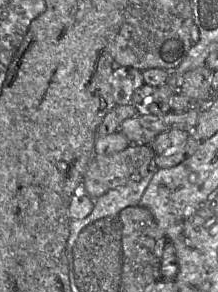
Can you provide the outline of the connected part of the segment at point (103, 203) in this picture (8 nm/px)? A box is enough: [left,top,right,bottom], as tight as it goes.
[66,170,155,254]

